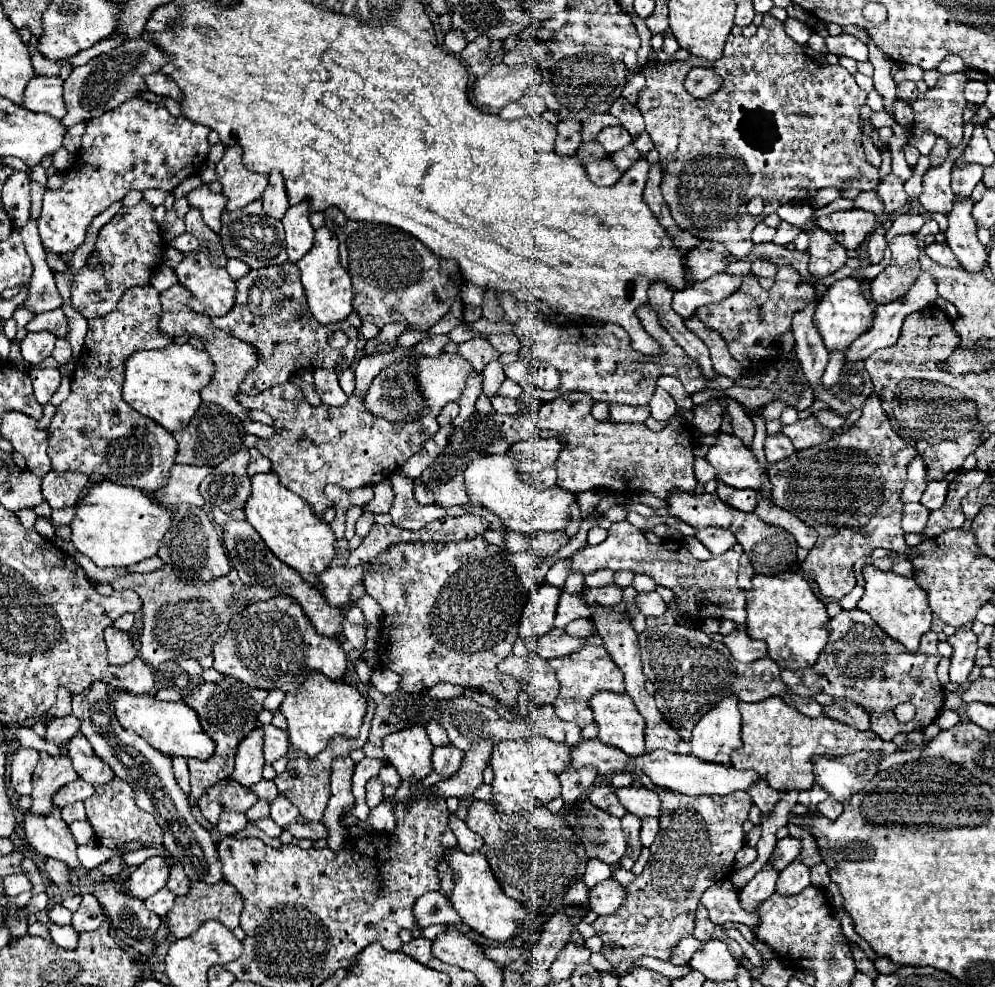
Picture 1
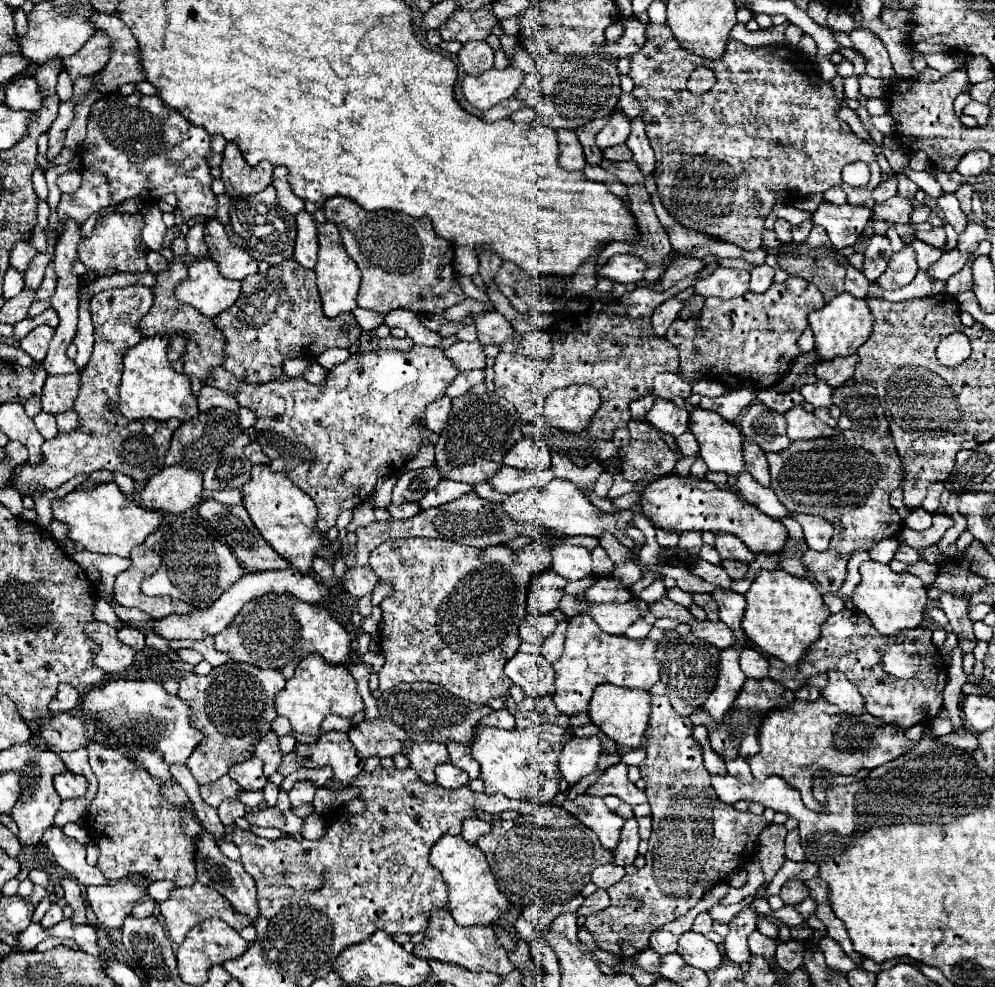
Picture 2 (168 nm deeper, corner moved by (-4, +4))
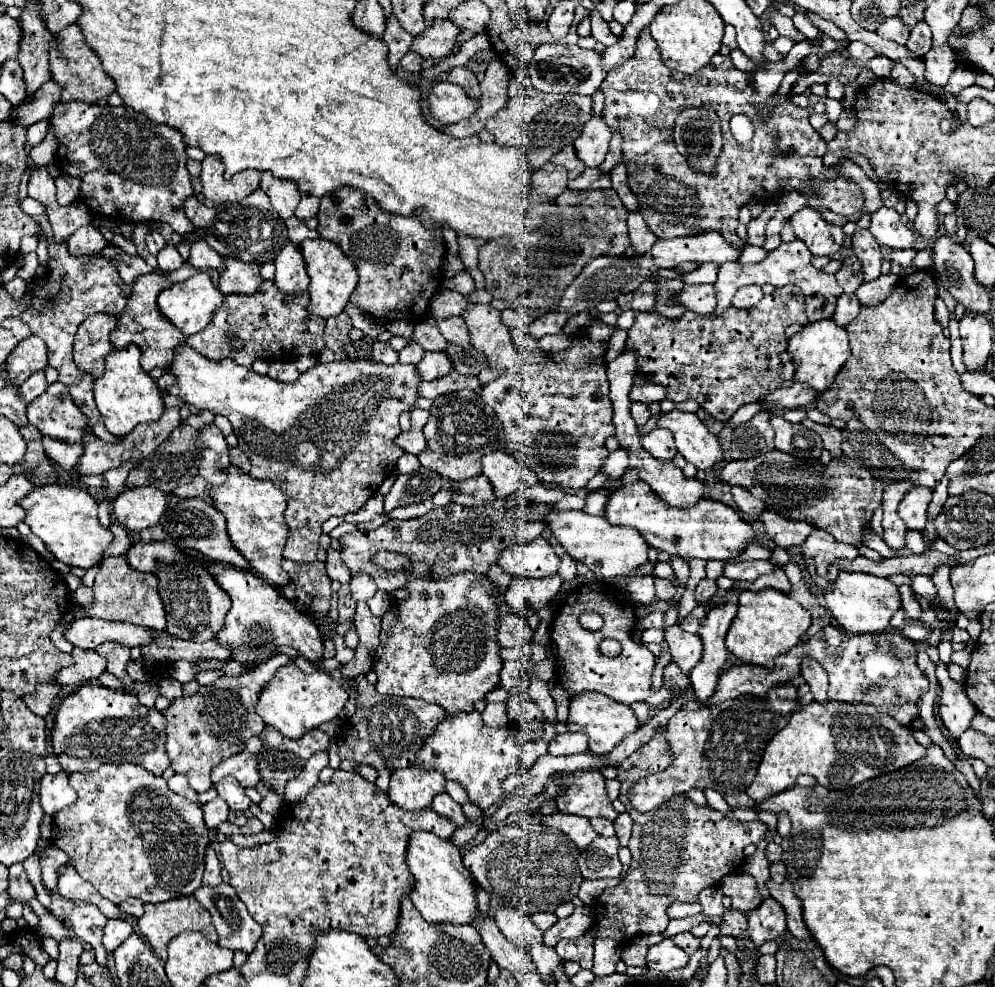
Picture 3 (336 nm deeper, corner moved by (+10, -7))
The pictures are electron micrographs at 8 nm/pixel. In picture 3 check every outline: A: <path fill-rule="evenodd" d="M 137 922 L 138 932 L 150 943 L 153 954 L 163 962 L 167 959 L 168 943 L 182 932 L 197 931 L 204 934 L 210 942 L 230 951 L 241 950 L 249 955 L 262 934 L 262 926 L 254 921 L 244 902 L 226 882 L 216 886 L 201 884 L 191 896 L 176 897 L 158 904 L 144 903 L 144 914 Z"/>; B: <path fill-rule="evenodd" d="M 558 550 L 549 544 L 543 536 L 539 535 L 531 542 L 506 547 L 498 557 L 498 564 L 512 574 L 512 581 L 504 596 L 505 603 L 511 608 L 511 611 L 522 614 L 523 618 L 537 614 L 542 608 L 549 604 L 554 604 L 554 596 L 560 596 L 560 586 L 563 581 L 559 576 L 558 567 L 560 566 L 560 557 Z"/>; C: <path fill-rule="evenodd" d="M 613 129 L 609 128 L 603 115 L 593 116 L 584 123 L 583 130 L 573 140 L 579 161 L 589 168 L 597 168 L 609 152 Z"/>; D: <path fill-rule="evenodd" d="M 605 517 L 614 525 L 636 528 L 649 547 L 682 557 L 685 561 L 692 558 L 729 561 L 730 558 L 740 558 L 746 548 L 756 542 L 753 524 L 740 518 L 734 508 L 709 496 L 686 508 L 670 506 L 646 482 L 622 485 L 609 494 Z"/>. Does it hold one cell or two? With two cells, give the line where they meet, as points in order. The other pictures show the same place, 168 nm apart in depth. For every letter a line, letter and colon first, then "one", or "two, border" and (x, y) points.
A: two, border (193, 895), (209, 914), (218, 937), (217, 943)
B: two, border (556, 573), (540, 578), (527, 576), (513, 577)
C: one
D: one

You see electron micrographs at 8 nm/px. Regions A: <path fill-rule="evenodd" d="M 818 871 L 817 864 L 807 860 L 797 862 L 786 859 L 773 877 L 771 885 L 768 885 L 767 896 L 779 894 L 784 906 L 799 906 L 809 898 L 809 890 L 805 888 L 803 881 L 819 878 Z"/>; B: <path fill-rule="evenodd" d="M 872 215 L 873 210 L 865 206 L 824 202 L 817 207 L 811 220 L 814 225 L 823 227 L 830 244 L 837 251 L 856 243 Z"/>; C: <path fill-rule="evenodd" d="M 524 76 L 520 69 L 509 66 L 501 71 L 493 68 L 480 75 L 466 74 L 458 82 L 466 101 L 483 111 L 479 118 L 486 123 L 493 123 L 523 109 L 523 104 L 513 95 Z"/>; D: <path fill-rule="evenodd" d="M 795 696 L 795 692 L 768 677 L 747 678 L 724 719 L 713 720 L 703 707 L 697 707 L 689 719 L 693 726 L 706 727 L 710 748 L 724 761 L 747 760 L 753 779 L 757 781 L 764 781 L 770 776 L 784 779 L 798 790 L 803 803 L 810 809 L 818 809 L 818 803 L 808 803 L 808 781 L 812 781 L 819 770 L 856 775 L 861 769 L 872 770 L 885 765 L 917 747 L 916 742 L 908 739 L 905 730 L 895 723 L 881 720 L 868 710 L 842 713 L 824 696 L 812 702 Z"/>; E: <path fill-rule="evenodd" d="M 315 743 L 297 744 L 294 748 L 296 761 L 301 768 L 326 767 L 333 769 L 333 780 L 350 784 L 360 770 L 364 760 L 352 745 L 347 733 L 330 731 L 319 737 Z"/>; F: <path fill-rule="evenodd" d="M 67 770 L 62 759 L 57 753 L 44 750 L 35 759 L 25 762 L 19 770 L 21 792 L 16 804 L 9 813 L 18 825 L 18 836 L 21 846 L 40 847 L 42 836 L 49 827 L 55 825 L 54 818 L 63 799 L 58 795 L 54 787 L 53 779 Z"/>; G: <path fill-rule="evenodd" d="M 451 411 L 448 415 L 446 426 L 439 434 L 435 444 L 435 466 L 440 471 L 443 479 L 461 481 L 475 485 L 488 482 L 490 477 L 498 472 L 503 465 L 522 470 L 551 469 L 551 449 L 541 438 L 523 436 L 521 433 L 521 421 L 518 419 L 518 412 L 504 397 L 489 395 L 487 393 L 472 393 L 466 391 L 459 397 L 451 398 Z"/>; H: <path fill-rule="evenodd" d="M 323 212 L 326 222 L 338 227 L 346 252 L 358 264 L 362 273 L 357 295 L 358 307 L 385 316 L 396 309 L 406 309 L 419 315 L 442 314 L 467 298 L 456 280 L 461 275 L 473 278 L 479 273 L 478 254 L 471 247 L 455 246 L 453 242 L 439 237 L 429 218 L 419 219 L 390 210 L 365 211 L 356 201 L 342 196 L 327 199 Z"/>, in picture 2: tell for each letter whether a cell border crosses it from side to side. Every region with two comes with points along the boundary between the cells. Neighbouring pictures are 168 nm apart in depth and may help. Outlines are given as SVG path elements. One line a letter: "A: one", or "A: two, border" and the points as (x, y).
A: two, border (802, 882), (799, 879), (791, 879), (780, 887), (779, 893)
B: one
C: two, border (512, 97), (504, 98), (483, 111)
D: two, border (795, 698), (790, 707), (773, 710), (760, 723), (758, 729), (760, 750), (746, 759)
E: one
F: one
G: two, border (522, 435), (503, 455), (503, 463)
H: two, border (455, 246), (454, 270), (457, 276)

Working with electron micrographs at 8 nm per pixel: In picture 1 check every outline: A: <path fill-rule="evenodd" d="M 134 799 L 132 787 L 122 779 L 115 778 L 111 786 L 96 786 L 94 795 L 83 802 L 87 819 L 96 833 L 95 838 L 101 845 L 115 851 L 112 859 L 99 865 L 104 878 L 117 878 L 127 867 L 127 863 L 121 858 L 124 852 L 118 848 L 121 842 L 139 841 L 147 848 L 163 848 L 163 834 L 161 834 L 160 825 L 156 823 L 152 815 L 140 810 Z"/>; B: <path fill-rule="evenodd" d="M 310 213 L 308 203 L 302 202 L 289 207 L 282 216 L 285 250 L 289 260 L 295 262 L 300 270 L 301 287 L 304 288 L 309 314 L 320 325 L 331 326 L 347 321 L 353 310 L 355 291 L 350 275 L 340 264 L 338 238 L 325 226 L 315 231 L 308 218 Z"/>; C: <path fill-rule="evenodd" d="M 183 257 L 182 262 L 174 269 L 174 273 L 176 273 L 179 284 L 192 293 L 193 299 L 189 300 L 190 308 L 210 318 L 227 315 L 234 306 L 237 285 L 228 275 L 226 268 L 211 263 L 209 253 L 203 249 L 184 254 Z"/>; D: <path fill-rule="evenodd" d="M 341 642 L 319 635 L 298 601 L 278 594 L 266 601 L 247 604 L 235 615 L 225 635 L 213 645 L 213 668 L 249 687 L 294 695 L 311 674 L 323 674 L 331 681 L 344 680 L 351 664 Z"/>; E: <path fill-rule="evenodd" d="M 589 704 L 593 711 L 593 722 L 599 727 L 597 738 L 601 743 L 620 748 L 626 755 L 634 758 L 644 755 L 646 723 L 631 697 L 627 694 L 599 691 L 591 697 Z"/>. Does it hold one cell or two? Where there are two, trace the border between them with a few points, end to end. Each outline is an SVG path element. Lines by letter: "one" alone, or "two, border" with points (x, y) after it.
A: one
B: two, border (315, 231), (310, 248), (295, 262)
C: one
D: one
E: one

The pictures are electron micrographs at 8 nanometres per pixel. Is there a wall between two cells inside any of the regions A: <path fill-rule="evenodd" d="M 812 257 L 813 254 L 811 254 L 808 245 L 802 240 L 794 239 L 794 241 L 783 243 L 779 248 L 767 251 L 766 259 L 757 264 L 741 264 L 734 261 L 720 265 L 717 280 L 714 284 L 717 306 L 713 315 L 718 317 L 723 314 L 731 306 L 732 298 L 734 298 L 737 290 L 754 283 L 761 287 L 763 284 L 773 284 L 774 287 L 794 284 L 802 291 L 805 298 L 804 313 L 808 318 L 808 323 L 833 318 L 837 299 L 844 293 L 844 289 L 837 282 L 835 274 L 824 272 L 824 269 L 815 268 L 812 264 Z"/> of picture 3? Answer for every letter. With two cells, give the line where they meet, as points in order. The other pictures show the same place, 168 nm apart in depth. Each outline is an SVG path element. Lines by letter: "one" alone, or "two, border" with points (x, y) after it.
A: one

